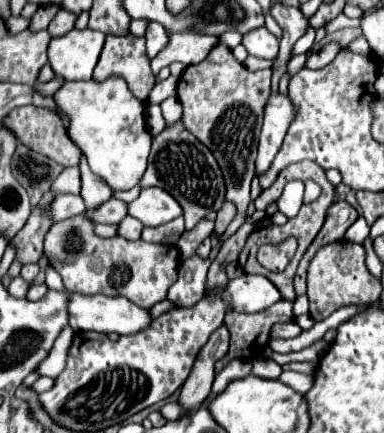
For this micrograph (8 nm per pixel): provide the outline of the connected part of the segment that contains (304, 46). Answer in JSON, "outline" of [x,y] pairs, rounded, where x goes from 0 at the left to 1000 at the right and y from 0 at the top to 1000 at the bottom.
{"outline":[[[805,60],[797,79],[792,79],[766,104],[760,129],[794,125],[813,106],[823,83],[823,72],[813,60]]]}

